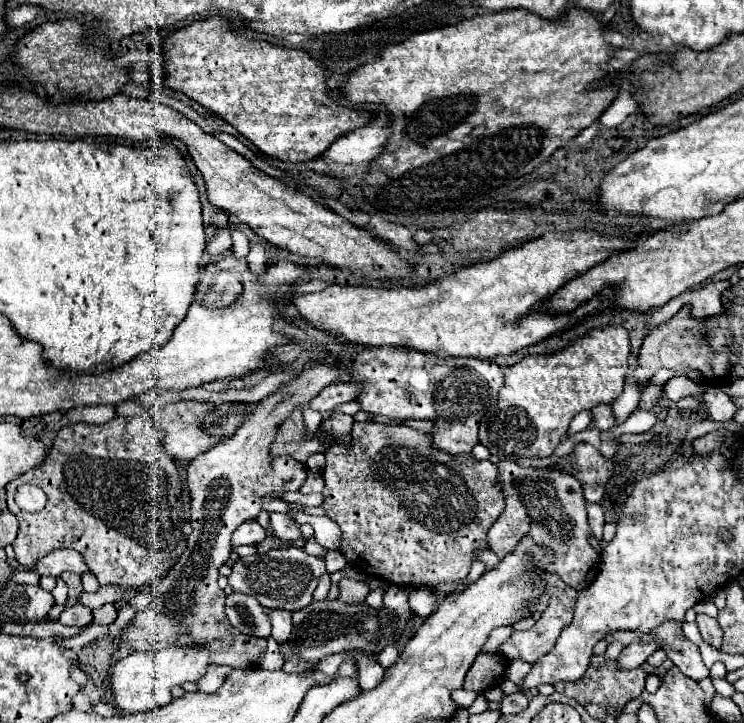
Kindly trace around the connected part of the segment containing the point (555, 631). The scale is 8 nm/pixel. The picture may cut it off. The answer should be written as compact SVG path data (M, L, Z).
M546 574L544 578L546 578L546 584L548 584L546 594L550 594L550 604L548 604L548 608L540 614L540 618L538 618L538 622L536 622L534 628L530 628L530 630L526 630L526 632L512 632L510 640L504 642L504 644L498 648L498 652L504 654L504 656L510 658L510 660L524 660L524 662L534 664L538 658L542 658L546 652L550 652L550 648L554 648L560 630L572 622L574 604L576 604L576 590L570 588L570 586L566 586L566 584L564 584L558 576L554 576L554 574Z

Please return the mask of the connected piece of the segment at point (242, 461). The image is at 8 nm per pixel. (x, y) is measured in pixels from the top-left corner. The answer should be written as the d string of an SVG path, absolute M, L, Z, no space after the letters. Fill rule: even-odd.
M316 364L316 366L304 368L296 378L292 378L290 382L284 382L276 392L272 392L268 398L258 402L256 412L238 426L236 434L228 442L212 448L210 452L190 462L188 490L190 490L192 534L188 536L188 548L180 556L180 560L174 564L174 568L164 578L160 578L158 582L150 586L154 592L154 600L150 602L146 610L136 612L136 616L132 618L132 628L126 632L124 648L128 648L130 652L140 652L140 650L162 650L174 644L194 644L194 646L208 648L210 662L214 664L226 664L232 668L246 668L246 670L260 666L266 652L266 640L240 634L234 626L230 626L224 612L226 596L224 596L224 590L218 586L218 568L228 562L228 554L232 552L232 544L230 544L232 532L240 524L254 520L260 514L262 496L282 492L282 490L300 490L300 486L306 482L306 466L290 456L270 456L270 444L274 442L278 424L282 424L282 420L286 420L286 416L290 416L294 408L306 406L314 396L318 396L318 392L324 386L334 384L338 376L340 376L338 370L328 364Z

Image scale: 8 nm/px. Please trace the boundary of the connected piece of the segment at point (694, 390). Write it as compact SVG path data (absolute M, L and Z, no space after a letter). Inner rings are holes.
M679 376L673 377L666 382L664 392L666 392L666 396L668 396L672 402L678 402L678 400L682 400L684 396L700 396L703 394L703 389L701 384L693 382L685 376Z

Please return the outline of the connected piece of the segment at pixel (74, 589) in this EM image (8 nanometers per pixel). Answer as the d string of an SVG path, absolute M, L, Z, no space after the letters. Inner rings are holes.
M62 572L62 576L60 576L66 584L68 584L68 606L72 606L74 602L76 602L76 598L78 598L78 594L82 592L82 580L80 580L80 576L76 576L76 574L72 574L72 572Z

